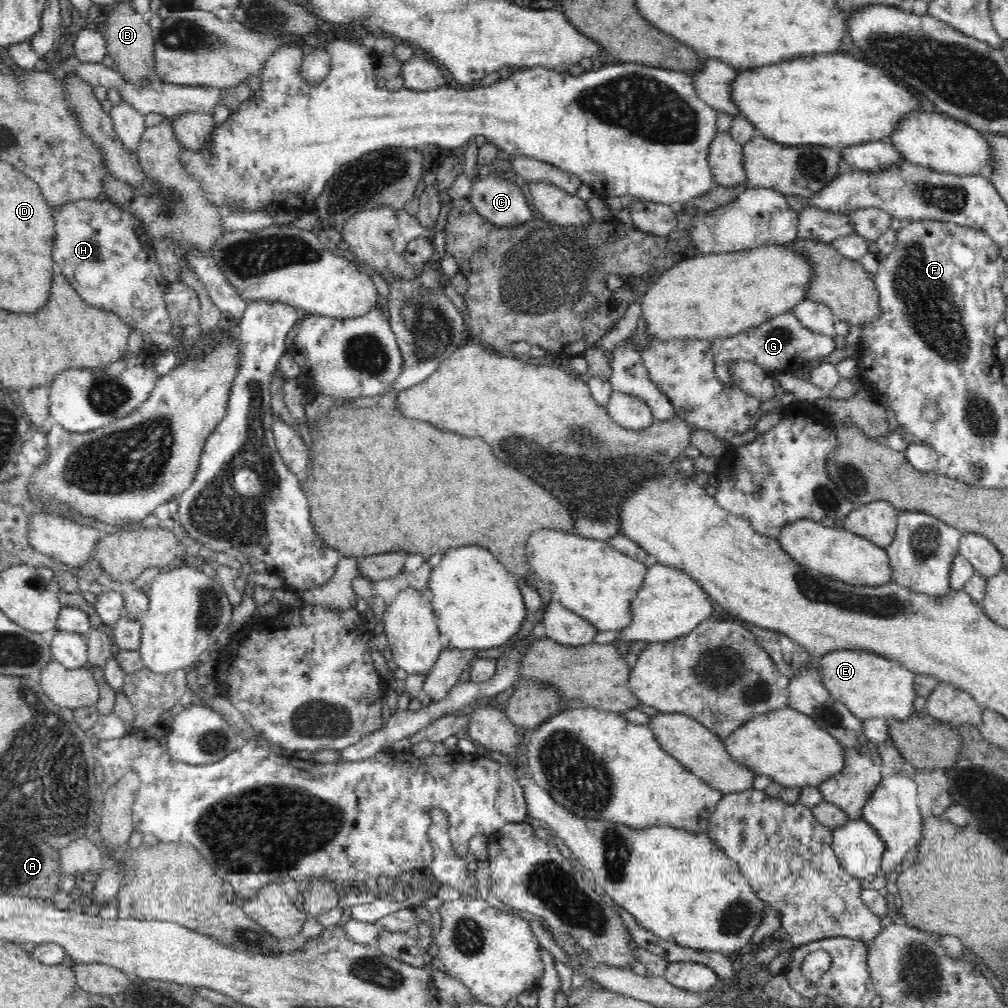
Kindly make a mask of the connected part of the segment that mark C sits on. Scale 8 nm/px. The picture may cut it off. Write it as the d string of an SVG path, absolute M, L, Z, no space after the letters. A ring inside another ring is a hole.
M496 172L474 179L467 199L484 220L497 228L516 228L535 218L522 188Z

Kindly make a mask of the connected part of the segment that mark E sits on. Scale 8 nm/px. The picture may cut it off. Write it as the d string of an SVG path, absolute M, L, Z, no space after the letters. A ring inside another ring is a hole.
M838 649L818 660L821 679L832 697L844 703L860 720L898 718L904 720L915 710L915 673L892 659L863 650Z

